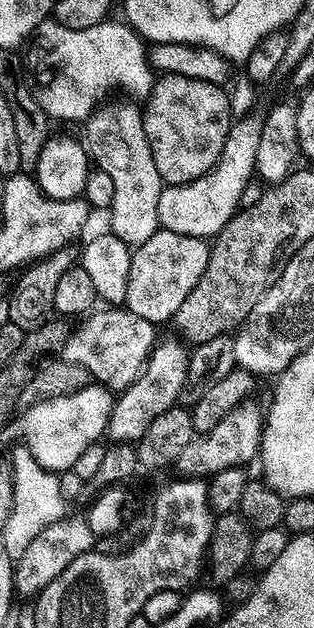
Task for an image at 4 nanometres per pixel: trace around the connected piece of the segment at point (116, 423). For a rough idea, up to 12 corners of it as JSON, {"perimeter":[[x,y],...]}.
{"perimeter":[[159,343],[117,393],[107,441],[134,444],[178,404],[190,361]]}

